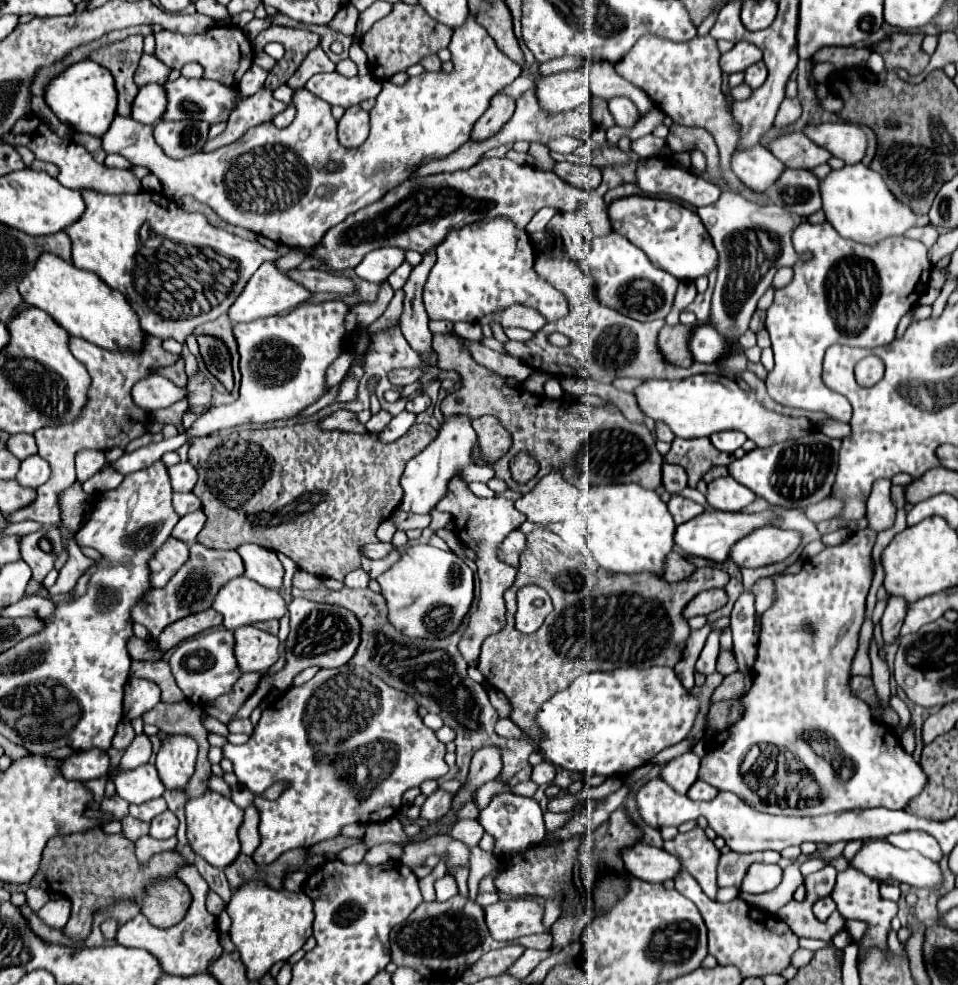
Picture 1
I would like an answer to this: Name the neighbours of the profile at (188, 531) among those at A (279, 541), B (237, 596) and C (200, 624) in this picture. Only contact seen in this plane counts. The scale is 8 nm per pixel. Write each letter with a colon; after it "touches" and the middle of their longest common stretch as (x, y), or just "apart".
A: touches (203, 525)
B: apart
C: apart

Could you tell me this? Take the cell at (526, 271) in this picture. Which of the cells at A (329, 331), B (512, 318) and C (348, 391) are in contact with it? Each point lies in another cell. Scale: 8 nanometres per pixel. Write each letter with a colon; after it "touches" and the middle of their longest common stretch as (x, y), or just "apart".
A: apart
B: touches (520, 305)
C: apart

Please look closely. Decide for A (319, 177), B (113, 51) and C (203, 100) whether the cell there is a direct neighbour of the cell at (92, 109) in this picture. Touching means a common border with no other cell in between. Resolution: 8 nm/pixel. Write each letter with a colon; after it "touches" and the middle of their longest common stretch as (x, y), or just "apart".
A: touches (110, 125)
B: touches (113, 81)
C: apart

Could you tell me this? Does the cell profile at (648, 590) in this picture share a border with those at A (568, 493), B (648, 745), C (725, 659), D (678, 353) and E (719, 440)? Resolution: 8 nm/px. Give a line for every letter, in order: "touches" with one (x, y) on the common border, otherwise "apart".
A: touches (594, 562)
B: touches (583, 675)
C: apart
D: apart
E: apart

